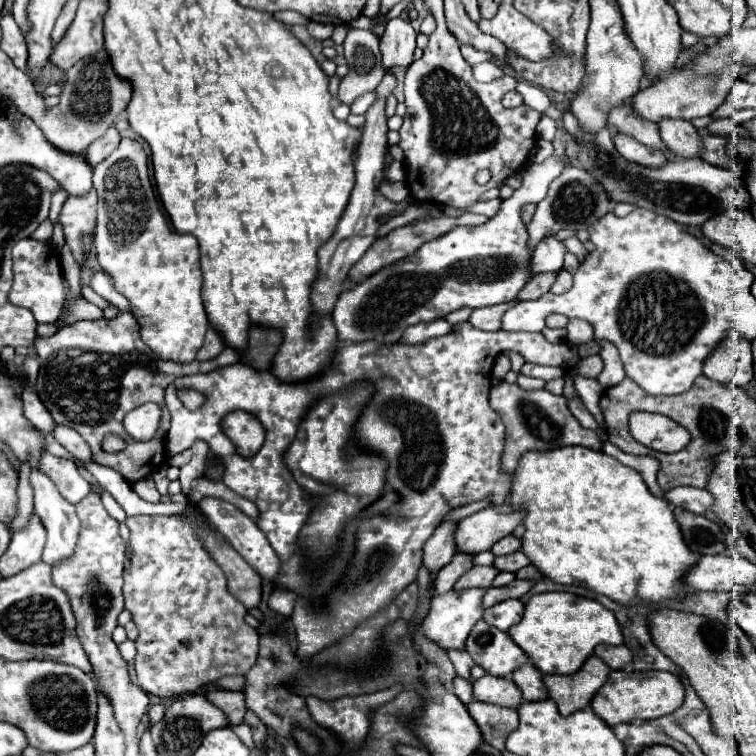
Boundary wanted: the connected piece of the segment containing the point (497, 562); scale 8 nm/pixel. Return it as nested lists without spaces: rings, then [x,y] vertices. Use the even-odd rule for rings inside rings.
[[[519,550],[515,554],[509,554],[509,556],[499,556],[493,560],[493,566],[499,570],[499,572],[517,572],[525,566],[529,566],[531,562],[527,560],[527,556]]]

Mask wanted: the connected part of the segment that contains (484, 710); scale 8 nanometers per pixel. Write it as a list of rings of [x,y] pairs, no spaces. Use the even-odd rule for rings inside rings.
[[[473,700],[467,706],[471,718],[475,720],[477,728],[481,730],[481,736],[487,744],[495,746],[497,750],[505,750],[507,736],[519,726],[517,710],[495,706],[495,704],[481,704],[479,700]]]

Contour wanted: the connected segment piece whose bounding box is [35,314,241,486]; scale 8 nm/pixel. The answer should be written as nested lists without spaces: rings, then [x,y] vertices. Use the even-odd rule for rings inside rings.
[[[119,314],[113,320],[97,318],[97,320],[75,322],[71,326],[61,328],[53,336],[35,340],[35,350],[41,362],[41,370],[37,376],[37,390],[41,402],[47,406],[55,422],[71,426],[85,438],[85,442],[91,448],[91,456],[97,464],[109,466],[115,472],[119,472],[129,486],[153,474],[165,462],[167,458],[165,438],[169,432],[171,418],[167,416],[167,412],[163,414],[157,436],[151,442],[135,442],[133,438],[127,438],[127,434],[123,434],[123,424],[121,424],[123,416],[147,402],[155,402],[165,410],[165,400],[163,400],[165,388],[177,376],[211,372],[241,360],[241,352],[229,346],[219,356],[215,356],[215,360],[207,360],[207,362],[195,360],[195,362],[179,364],[179,362],[163,360],[155,356],[153,350],[141,340],[139,330],[141,326],[135,316]],[[107,434],[115,434],[123,438],[127,446],[121,452],[105,452],[101,448],[101,442]]]

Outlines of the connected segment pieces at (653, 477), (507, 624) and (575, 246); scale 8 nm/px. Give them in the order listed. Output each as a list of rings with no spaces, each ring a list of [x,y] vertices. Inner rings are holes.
[[[603,442],[603,448],[601,448],[605,454],[617,458],[621,464],[637,470],[641,474],[641,478],[645,480],[647,488],[655,494],[655,496],[661,496],[663,490],[659,488],[657,484],[657,470],[659,470],[659,460],[655,456],[635,456],[635,454],[627,454],[623,450],[619,450],[615,444],[611,442]]]
[[[505,600],[505,602],[499,602],[491,608],[485,610],[483,614],[483,620],[503,632],[507,632],[511,626],[519,624],[521,618],[523,618],[523,604],[521,600]]]
[[[576,236],[566,239],[564,243],[568,250],[578,258],[580,263],[585,261],[585,258],[588,256],[588,252]]]

